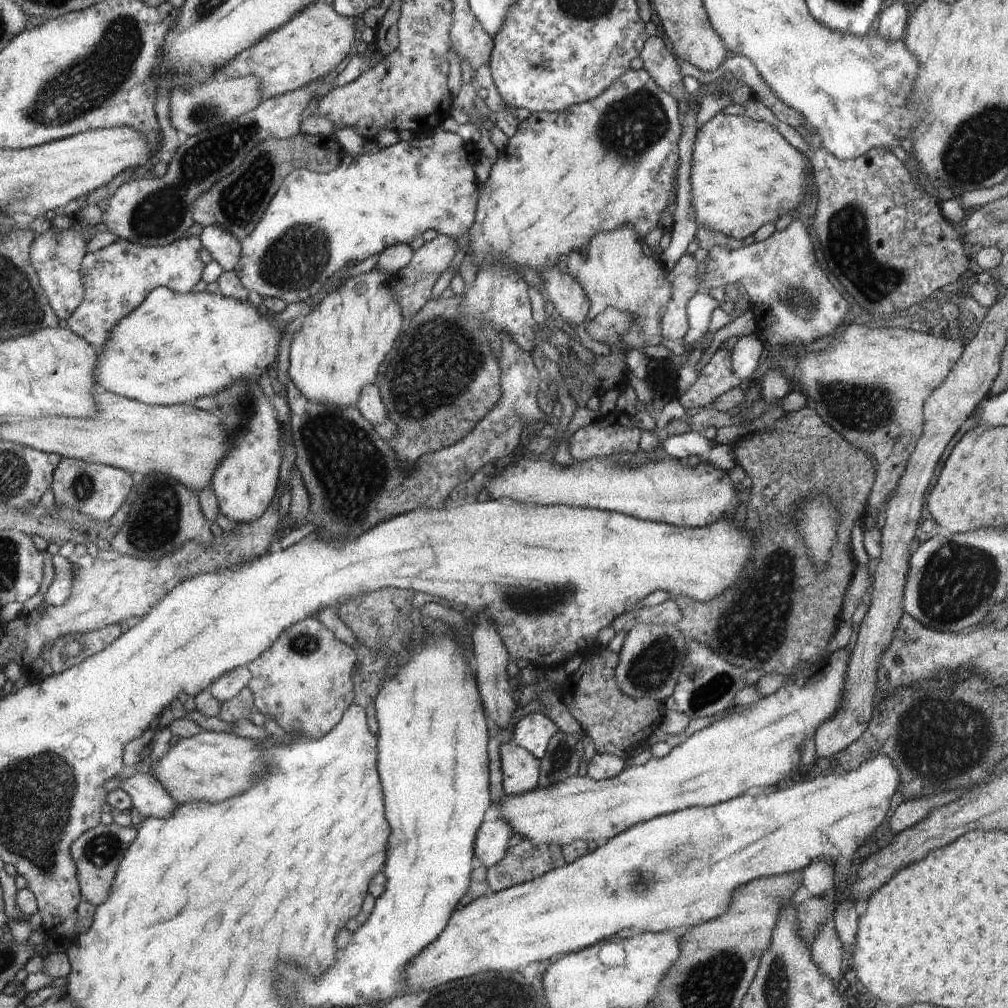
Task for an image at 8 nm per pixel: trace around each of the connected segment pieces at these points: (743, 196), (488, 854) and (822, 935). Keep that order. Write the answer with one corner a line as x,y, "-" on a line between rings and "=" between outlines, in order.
717,113
713,118
708,120
696,134
695,148
691,160
691,188
692,188
692,208
694,208
694,222
697,228
710,228
722,232
728,238
736,238
744,240
748,236
754,235
758,228
765,224
777,222
783,215
793,211
796,216
798,206
807,199
811,194
811,190
817,190
814,183
814,168
810,160
805,157
798,149
790,145
784,137
778,132
777,128
772,124
764,121
756,121
748,115
730,115
=
502,818
484,821
474,838
474,856
476,864
489,869
496,866
509,849
508,842
512,837
510,824
=
828,920
826,924
820,926
818,936
812,944
812,960
816,968
828,976
832,982
836,978
842,977
842,944
838,942
838,934
834,930
834,921

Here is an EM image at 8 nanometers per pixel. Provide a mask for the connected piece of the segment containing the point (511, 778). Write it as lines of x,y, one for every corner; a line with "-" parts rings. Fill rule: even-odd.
514,740
500,746
502,790
506,795
518,796
539,788
539,768
540,761
520,748

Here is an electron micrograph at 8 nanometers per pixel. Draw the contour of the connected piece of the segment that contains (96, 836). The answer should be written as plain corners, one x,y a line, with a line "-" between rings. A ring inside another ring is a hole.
100,823
92,830
84,832
78,840
73,842
71,853
77,868
79,889
88,902
96,907
106,902
106,899
110,896
110,889
118,866
120,866
128,848
130,848
130,844
134,842
136,835
137,828
134,826
123,827
116,823
109,825

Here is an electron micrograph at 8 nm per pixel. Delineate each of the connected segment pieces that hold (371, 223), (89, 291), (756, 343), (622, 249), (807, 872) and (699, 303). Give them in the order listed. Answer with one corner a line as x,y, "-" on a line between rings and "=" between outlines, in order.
437,127
431,131
431,134
426,138
415,138
409,141
398,141
397,144
388,146
382,150
369,152
365,154
347,153
338,165
336,170
331,170
326,174
316,174
311,170
305,168
293,170
282,182
276,194
272,197
266,212
262,215
262,220
258,222
254,232
239,242
242,248
240,260
234,268
234,274
238,276
242,286
247,288
249,292
258,292
264,298
280,298
287,304
294,304
294,302
302,302
319,292
328,278
332,277
336,272
339,272
344,266
350,263
359,263
370,256
374,256
383,252
385,248
394,246
395,244
411,244
416,238
420,238
426,230
436,230
438,235
450,236
456,240
462,238
467,230
470,229
475,220
477,208
477,190
478,182
474,168
482,158
480,150
473,143
465,141
460,135
444,130
442,127
=
183,236
174,243
162,247
138,246
118,238
116,242
109,246
96,250
96,252
86,253
80,265
82,284
84,284
82,304
67,320
67,328
74,334
81,336
90,346
93,346
94,350
102,352
104,346
106,346
106,340
110,338
110,332
114,330
114,326
122,318
132,314
156,287
166,287
180,294
193,292
194,286
200,282
201,274
205,267
199,255
202,247
199,237
186,239
=
756,332
738,338
738,342
732,348
732,372
741,380
742,385
751,382
752,374
760,366
763,349
764,345
=
622,226
614,232
594,234
586,250
572,250
566,258
568,274
582,285
590,300
590,310
586,320
574,330
582,346
591,350
596,356
607,357
612,349
606,343
594,340
586,330
598,314
609,308
615,308
632,317
630,330
620,338
622,347
627,351
662,345
660,320
672,298
672,282
660,261
644,255
643,242
644,239
638,236
634,228
=
814,858
803,869
803,880
806,888
816,898
822,898
826,894
831,894
835,888
834,866
830,862
826,862
824,858
=
699,290
690,298
687,306
689,329
680,342
687,348
695,347
699,340
708,332
712,312
720,308
729,315
733,315
734,302
720,302
714,300
705,290

